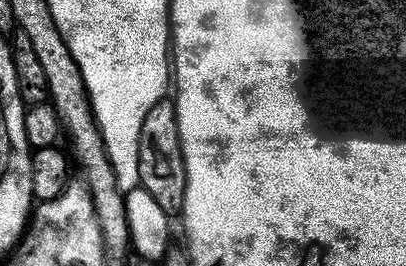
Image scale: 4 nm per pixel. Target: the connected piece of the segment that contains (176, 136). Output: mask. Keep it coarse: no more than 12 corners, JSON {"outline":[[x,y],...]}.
{"outline":[[173,98],[140,125],[140,186],[167,213],[186,200]]}

